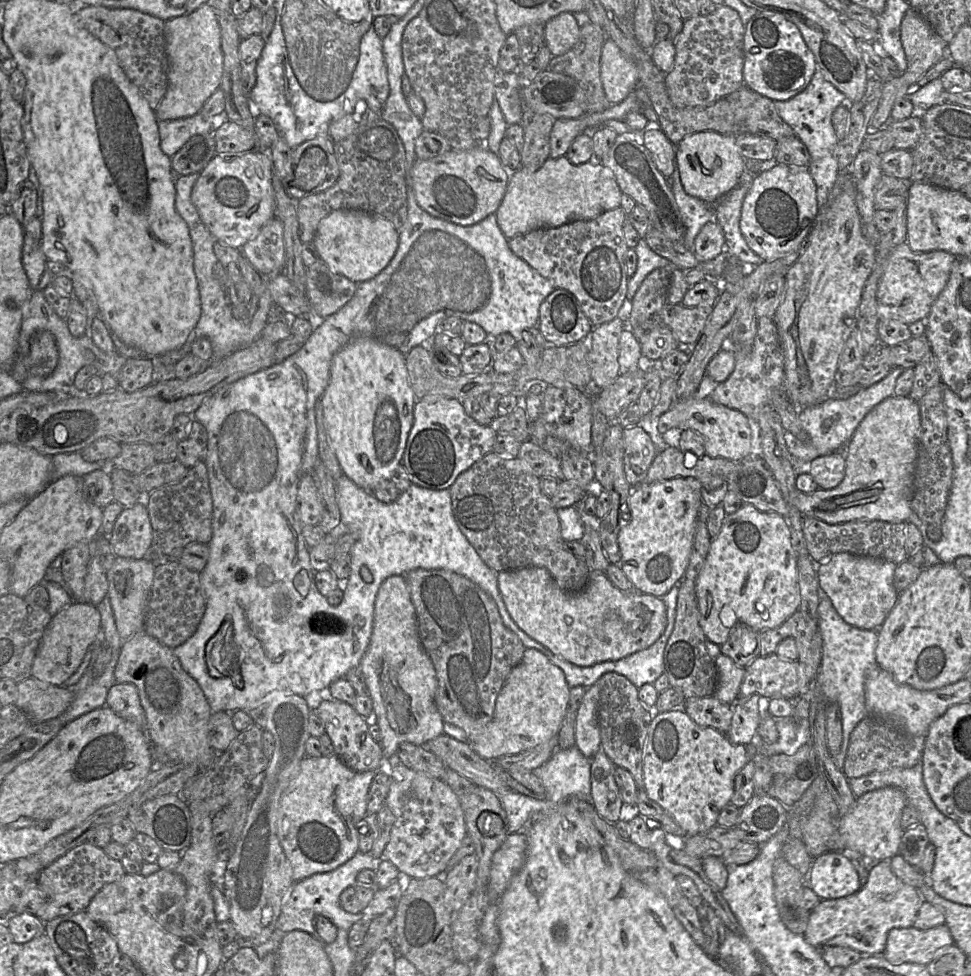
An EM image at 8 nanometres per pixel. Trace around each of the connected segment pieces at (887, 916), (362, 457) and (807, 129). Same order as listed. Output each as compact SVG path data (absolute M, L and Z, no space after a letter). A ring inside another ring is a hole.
M882 860L869 870L867 882L857 892L842 898L822 899L810 912L804 938L817 948L843 946L852 948L863 956L882 955L888 932L893 928L912 927L923 901L918 889L899 879L892 872L889 860Z
M357 337L335 354L330 366L329 382L321 396L324 427L342 473L356 485L371 492L379 482L390 480L396 467L402 464L413 423L415 401L405 366L405 355L394 347L369 337Z
M817 68L803 91L790 99L773 101L781 119L792 128L794 135L801 140L809 152L809 172L816 185L819 212L820 208L828 205L828 195L841 172L835 158L835 147L838 139L832 124L832 114L838 106L848 105L847 98L827 81Z

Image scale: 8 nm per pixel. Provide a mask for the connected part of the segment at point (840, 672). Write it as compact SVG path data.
M828 597L820 599L817 611L818 627L823 639L822 663L817 684L825 702L834 702L840 707L842 744L839 753L833 757L833 763L837 769L843 771L850 734L869 715L865 704L865 683L879 667L875 658L877 629L861 629L846 623Z

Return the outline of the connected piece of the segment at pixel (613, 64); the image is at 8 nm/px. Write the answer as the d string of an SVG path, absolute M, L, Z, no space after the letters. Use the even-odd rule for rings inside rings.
M609 38L605 40L602 47L600 78L611 105L622 102L639 86L636 65Z

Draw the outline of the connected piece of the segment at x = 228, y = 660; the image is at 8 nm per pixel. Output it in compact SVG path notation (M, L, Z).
M225 620L215 635L208 640L205 646L205 657L212 659L212 664L222 673L229 676L233 665L237 661L237 647L234 642L233 624Z

